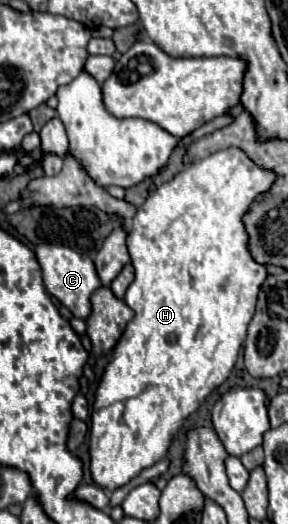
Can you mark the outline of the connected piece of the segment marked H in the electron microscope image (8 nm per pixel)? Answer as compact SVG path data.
M226 148L226 150L210 154L208 158L200 160L200 162L190 164L188 168L178 172L170 182L164 182L160 188L156 188L156 192L152 192L146 198L146 202L138 208L138 214L132 218L132 224L128 228L128 252L130 252L130 258L132 258L132 264L136 270L136 278L130 284L130 288L126 290L124 302L134 310L134 318L126 324L120 340L112 348L112 360L106 364L104 374L98 382L98 388L94 394L94 404L92 404L92 414L90 414L90 444L88 444L90 474L92 474L94 484L98 484L102 490L114 492L116 488L120 488L120 486L128 484L132 478L136 478L144 468L150 468L160 458L164 458L176 432L182 428L186 418L192 412L196 412L200 404L204 404L204 400L212 394L214 388L218 388L220 384L224 384L228 380L228 376L238 360L240 346L246 338L246 328L254 316L258 290L268 276L266 266L258 266L250 258L250 252L246 250L246 230L242 226L242 214L246 212L246 206L250 206L250 202L254 202L254 194L260 194L262 190L266 190L266 186L270 186L270 174L266 174L266 170L262 170L260 166L254 166L254 162L250 162L250 158L246 158L246 154L242 154L242 150Z

